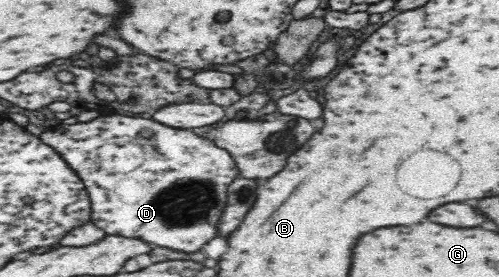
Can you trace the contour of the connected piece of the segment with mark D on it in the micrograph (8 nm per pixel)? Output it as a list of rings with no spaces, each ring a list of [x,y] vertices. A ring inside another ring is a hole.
[[[107,114],[101,118],[95,118],[88,122],[77,122],[67,126],[62,122],[53,128],[51,132],[43,132],[40,140],[52,146],[62,157],[65,162],[79,175],[79,178],[84,182],[89,198],[91,201],[92,220],[91,222],[102,228],[107,235],[119,235],[125,238],[137,238],[153,247],[163,247],[164,249],[177,250],[191,254],[201,250],[207,242],[213,240],[218,235],[218,224],[223,216],[223,211],[227,206],[227,191],[230,184],[240,176],[240,170],[237,162],[230,155],[228,150],[219,148],[209,138],[203,138],[192,132],[191,129],[175,128],[157,122],[155,119],[145,119],[145,117],[137,116],[133,118],[130,114]],[[143,131],[152,133],[150,137],[140,135]]]

